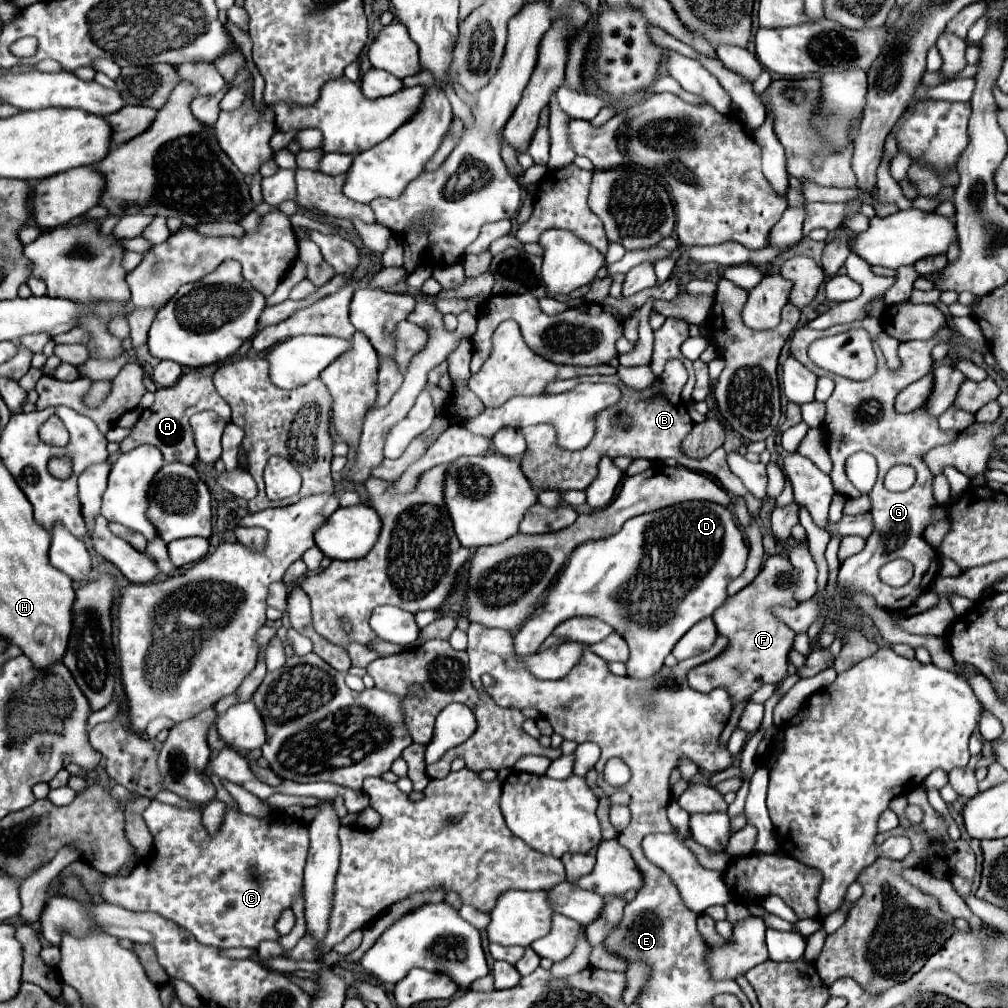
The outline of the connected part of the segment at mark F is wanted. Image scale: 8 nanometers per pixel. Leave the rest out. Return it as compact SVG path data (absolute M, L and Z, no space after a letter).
M786 552L772 554L766 558L762 572L734 596L728 596L724 606L716 610L712 616L718 636L728 638L726 650L710 662L704 662L690 670L687 675L689 686L698 692L710 692L714 688L724 688L732 704L744 702L750 694L754 694L764 684L780 684L786 676L788 666L788 652L792 650L795 632L778 618L772 616L772 606L796 606L792 598L796 588L798 570L790 564Z

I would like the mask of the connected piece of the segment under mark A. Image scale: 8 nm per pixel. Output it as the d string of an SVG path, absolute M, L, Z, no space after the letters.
M224 360L216 366L202 366L198 370L192 370L188 374L184 374L174 386L170 388L158 388L156 390L156 402L142 412L140 420L136 422L136 426L132 428L132 432L120 442L120 450L128 452L140 444L154 444L166 462L186 462L192 464L196 460L196 446L194 442L194 434L192 434L192 426L190 426L190 416L196 412L204 412L204 410L212 410L216 412L220 418L224 418L226 422L230 422L230 406L218 396L214 384L212 384L212 376L214 372L228 364L230 360Z

